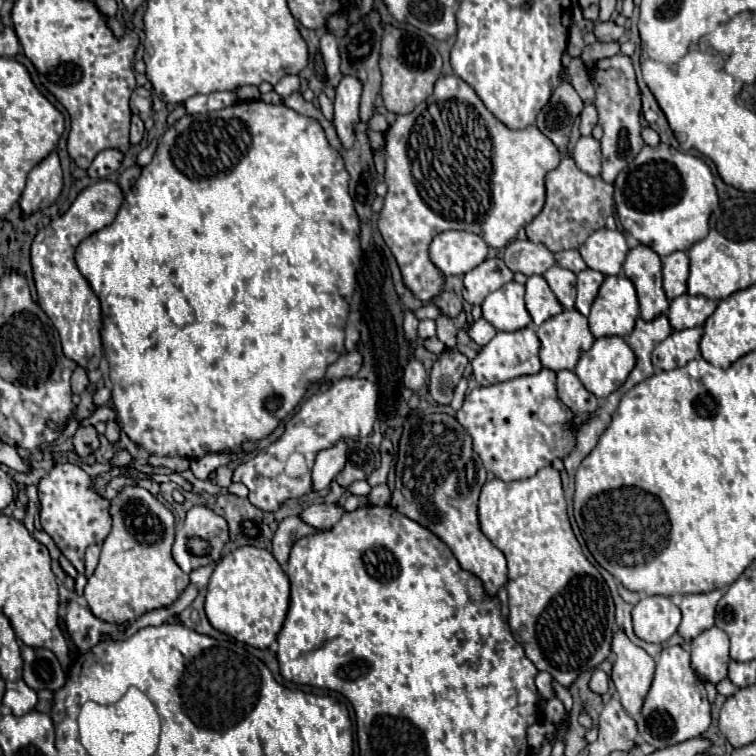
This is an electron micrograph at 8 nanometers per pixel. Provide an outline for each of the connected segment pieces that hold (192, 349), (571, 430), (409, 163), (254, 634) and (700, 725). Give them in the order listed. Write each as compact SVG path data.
M239 101L239 103L235 103L231 107L225 107L225 109L219 109L219 111L183 115L175 125L171 125L163 133L163 137L157 145L157 151L153 155L153 161L147 167L143 167L143 171L141 171L139 179L135 181L135 185L125 193L123 205L121 205L115 221L109 227L89 235L87 239L83 239L79 243L77 253L75 253L77 267L79 267L81 275L89 281L91 289L95 291L95 295L99 297L99 303L101 303L101 315L103 315L101 337L103 337L103 347L107 351L107 361L109 361L109 377L111 377L111 383L113 383L111 395L113 395L115 411L117 411L117 417L121 421L123 431L135 443L139 443L147 453L155 453L155 455L163 455L163 457L179 455L179 457L187 457L187 459L197 459L197 457L203 457L209 451L217 453L217 451L227 449L227 447L237 447L245 441L259 441L259 439L267 437L301 403L301 399L305 397L309 385L317 383L325 375L327 365L337 361L339 353L343 351L343 327L345 327L345 321L347 321L349 303L351 303L351 295L353 295L353 289L355 289L355 267L357 267L359 257L361 257L359 219L357 219L357 213L353 209L351 197L347 197L347 181L349 181L349 173L345 171L345 163L343 163L341 153L329 145L321 125L315 119L299 115L297 111L293 111L285 105L271 105L271 103L265 103L265 101Z
M541 369L535 375L515 377L513 381L489 385L489 387L477 387L471 393L467 393L463 407L457 411L457 421L463 425L463 429L473 439L473 451L481 457L487 471L491 471L501 481L517 481L517 479L529 479L539 469L551 465L555 459L565 459L573 447L575 447L575 435L577 429L571 425L573 413L567 413L567 425L545 425L539 419L539 407L541 403L551 397L557 399L555 391L555 371Z
M441 75L437 79L437 85L435 85L435 91L431 97L427 97L421 105L417 105L417 109L413 109L411 113L407 115L397 115L397 121L393 123L393 127L389 127L387 131L387 137L385 137L385 163L387 163L387 169L385 169L385 183L387 183L387 195L383 199L383 209L379 213L379 221L377 221L377 227L379 227L379 233L383 237L383 241L387 243L387 247L391 247L391 253L395 255L397 259L397 265L401 269L401 275L403 275L403 283L405 287L413 293L415 299L419 301L431 301L435 297L439 297L443 293L443 287L445 287L445 275L441 275L441 271L433 265L433 261L429 259L429 245L433 241L433 237L437 237L437 233L443 233L443 231L449 231L449 229L463 229L463 231L471 231L471 233L489 233L489 247L505 247L509 241L515 239L517 231L527 225L545 205L545 185L543 185L543 177L547 171L555 169L561 161L561 153L557 151L557 147L551 143L551 139L547 139L535 125L529 125L525 129L519 129L519 131L513 131L509 127L505 127L485 105L483 101L479 99L479 95L475 93L475 89L465 83L461 77L457 75Z
M239 547L227 553L213 569L207 585L205 613L209 623L241 643L265 649L269 647L287 617L291 587L285 571L277 565L273 553L259 547Z
M675 645L661 651L651 689L643 701L639 715L635 715L635 723L641 739L657 749L665 745L677 745L707 731L711 723L711 703L707 699L703 681L693 671L691 657L683 647Z

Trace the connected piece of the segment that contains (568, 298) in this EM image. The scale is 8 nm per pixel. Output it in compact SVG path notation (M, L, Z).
M553 265L545 275L545 281L549 283L551 291L559 299L559 303L565 309L573 309L575 303L575 273L569 269L563 269L559 265Z

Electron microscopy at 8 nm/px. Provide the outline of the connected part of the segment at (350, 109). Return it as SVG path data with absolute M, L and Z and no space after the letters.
M343 77L337 85L333 125L343 149L351 149L355 143L355 125L359 121L359 97L361 83L355 77Z

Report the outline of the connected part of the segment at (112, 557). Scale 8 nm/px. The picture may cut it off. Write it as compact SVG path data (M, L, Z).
M125 487L111 499L111 515L113 529L101 545L99 565L87 581L85 599L97 619L123 625L147 611L173 605L189 585L189 575L179 569L171 555L175 537L173 513L147 489Z

